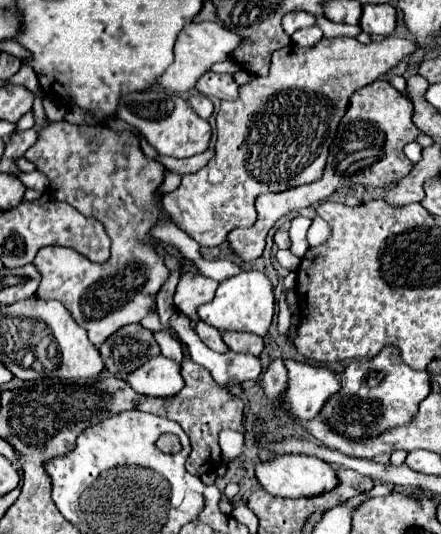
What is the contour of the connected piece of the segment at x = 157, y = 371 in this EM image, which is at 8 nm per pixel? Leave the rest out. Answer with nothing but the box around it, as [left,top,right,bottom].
[128,356,184,398]

